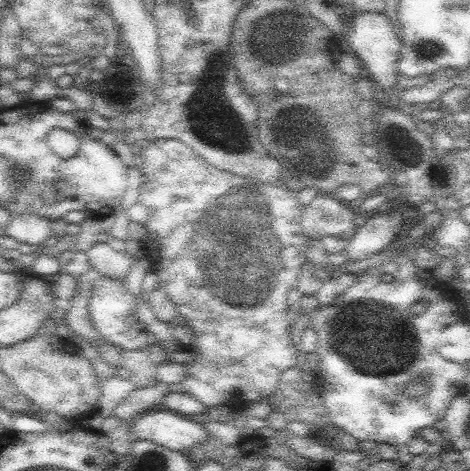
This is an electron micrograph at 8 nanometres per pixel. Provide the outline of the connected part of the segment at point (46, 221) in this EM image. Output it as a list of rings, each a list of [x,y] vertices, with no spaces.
[[[18,213],[13,216],[6,228],[6,234],[16,239],[20,244],[43,244],[52,236],[52,223],[49,218],[38,213]]]

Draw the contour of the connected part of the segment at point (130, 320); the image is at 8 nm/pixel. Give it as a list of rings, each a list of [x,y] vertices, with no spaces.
[[[100,275],[92,281],[92,293],[90,293],[90,320],[100,336],[120,346],[124,351],[138,350],[147,347],[148,330],[140,318],[138,318],[138,302],[135,296],[129,292],[127,282],[118,278],[108,278]]]

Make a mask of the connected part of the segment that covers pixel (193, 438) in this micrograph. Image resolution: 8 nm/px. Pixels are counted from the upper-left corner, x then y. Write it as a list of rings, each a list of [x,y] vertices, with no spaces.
[[[168,410],[149,411],[132,422],[133,439],[152,442],[172,451],[188,451],[205,444],[209,433],[202,424]]]

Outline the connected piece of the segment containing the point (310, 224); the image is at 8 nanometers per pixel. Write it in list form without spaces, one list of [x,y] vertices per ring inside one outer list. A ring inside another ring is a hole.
[[[316,196],[304,206],[300,226],[309,239],[338,236],[350,240],[356,235],[356,206],[343,202],[336,196]]]

